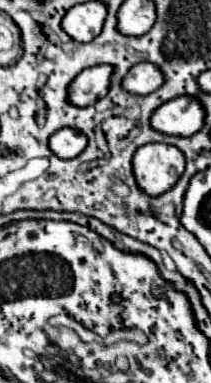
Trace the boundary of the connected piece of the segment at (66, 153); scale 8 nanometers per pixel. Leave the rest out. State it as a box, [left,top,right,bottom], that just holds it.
[49,127,87,159]

